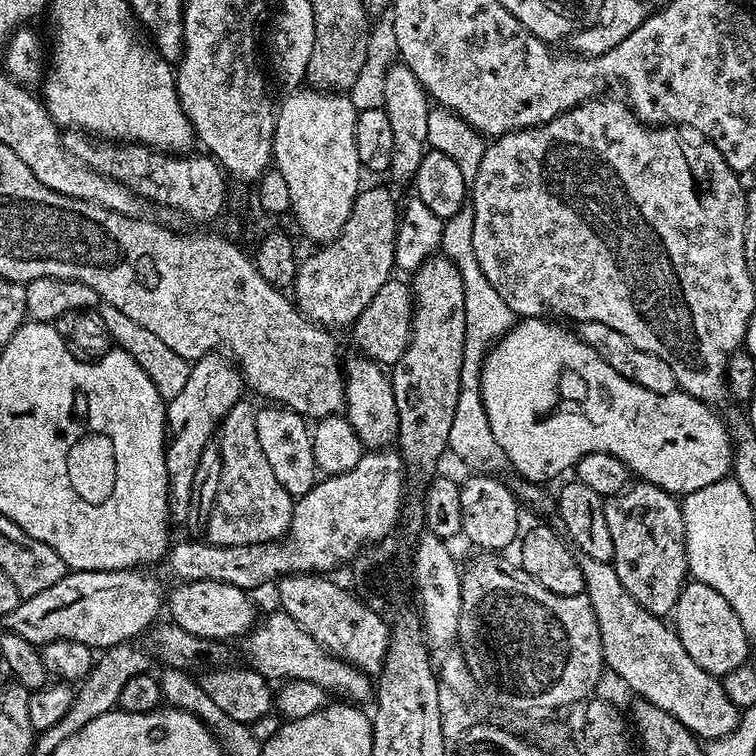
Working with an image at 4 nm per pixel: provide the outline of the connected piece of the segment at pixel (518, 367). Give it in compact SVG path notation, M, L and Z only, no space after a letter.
M524 318L513 324L505 336L500 337L488 352L484 360L484 369L480 375L480 389L482 390L482 402L486 406L486 412L490 418L491 429L494 436L498 438L498 444L504 451L504 459L517 472L520 480L528 480L532 484L541 486L547 485L547 480L560 476L564 471L575 469L583 456L591 452L602 454L614 454L626 467L633 477L639 478L645 484L653 484L662 490L671 492L677 498L688 496L694 490L702 490L702 486L710 486L714 482L725 479L732 471L732 458L734 455L734 441L729 425L724 425L724 420L719 416L713 405L694 398L688 392L675 391L670 394L654 394L634 382L630 382L614 366L605 362L599 354L586 342L580 340L575 331L567 332L565 325L560 322L553 322L548 318Z

